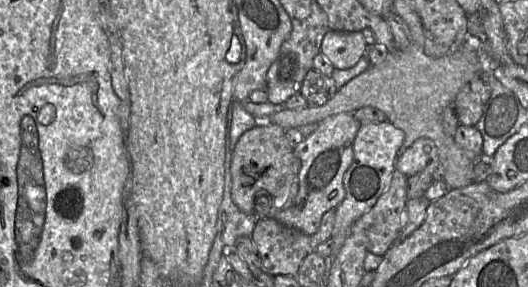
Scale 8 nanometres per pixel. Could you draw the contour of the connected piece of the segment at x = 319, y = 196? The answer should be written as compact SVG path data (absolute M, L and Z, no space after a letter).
M353 112L332 115L319 122L316 130L294 148L301 163L298 192L289 207L274 214L276 221L309 236L317 232L323 215L345 198L343 178L353 160L353 142L360 126Z

